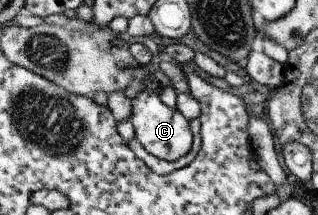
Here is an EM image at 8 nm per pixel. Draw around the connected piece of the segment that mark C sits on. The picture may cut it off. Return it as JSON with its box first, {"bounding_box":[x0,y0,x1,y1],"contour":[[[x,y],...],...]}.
{"bounding_box":[129,84,193,162],"contour":[[[149,84],[131,99],[131,114],[129,117],[135,129],[135,138],[140,141],[144,149],[154,157],[169,162],[180,159],[190,151],[193,142],[193,133],[190,121],[176,108],[162,103],[155,85]]]}

